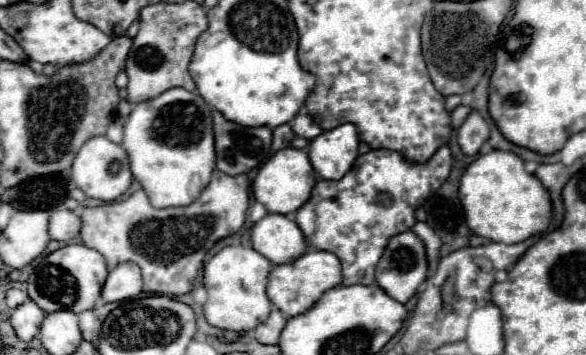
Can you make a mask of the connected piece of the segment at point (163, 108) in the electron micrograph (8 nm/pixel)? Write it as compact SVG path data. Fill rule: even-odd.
M180 87L168 89L150 101L134 105L132 113L124 123L122 147L128 153L134 179L142 185L154 207L186 207L200 197L204 187L210 183L210 175L216 165L210 107L198 93Z

